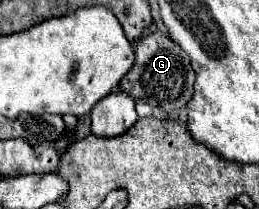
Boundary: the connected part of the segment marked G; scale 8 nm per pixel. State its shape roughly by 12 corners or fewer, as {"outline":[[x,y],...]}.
{"outline":[[169,34],[135,42],[119,88],[179,114],[193,96],[189,56]]}

